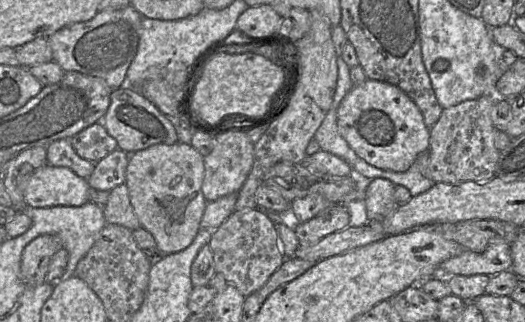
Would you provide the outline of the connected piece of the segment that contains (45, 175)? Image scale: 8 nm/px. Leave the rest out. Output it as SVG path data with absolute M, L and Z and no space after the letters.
M44 165L30 176L24 190L26 206L81 206L89 202L90 186L70 168Z

